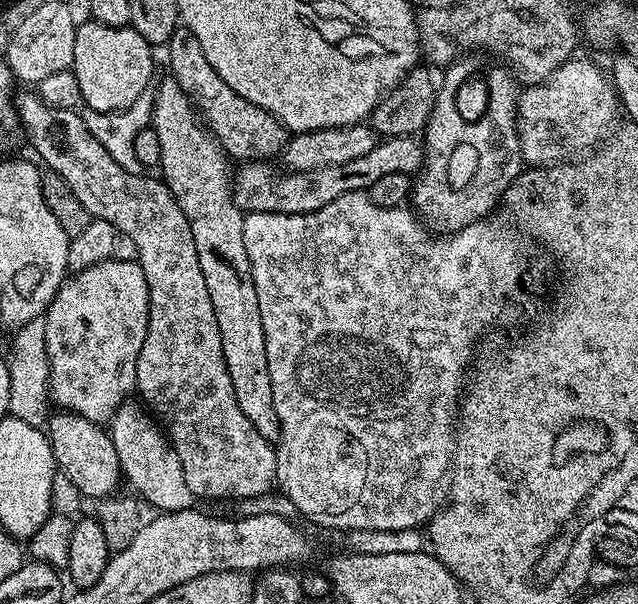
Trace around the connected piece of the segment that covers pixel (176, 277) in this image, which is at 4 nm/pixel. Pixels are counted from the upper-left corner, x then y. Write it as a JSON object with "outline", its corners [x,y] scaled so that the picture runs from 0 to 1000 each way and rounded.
{"outline":[[[77,179],[75,190],[75,273],[74,283],[88,285],[97,295],[103,295],[103,308],[116,315],[116,328],[135,341],[139,359],[152,364],[165,364],[185,381],[204,387],[210,394],[213,409],[213,430],[223,440],[229,454],[229,474],[235,487],[235,520],[232,522],[232,545],[229,546],[229,566],[223,566],[223,579],[216,586],[216,606],[213,608],[213,649],[218,661],[241,684],[243,694],[260,710],[262,724],[270,732],[273,745],[285,762],[285,776],[292,791],[292,805],[301,813],[303,823],[313,821],[370,821],[371,829],[392,826],[395,821],[425,816],[433,801],[433,742],[428,730],[411,725],[404,712],[398,712],[398,704],[392,700],[392,692],[379,685],[379,672],[373,672],[373,659],[367,652],[367,632],[361,632],[361,613],[354,613],[354,593],[348,586],[348,553],[342,546],[342,526],[335,526],[335,505],[329,500],[329,485],[323,480],[323,460],[317,460],[317,440],[310,440],[310,414],[304,414],[304,387],[298,387],[298,368],[292,368],[292,354],[279,341],[279,334],[266,321],[266,315],[257,305],[255,296],[243,295],[237,298],[232,288],[204,288],[185,275],[160,248],[154,228],[135,215],[130,190],[124,184],[111,179]]]}

